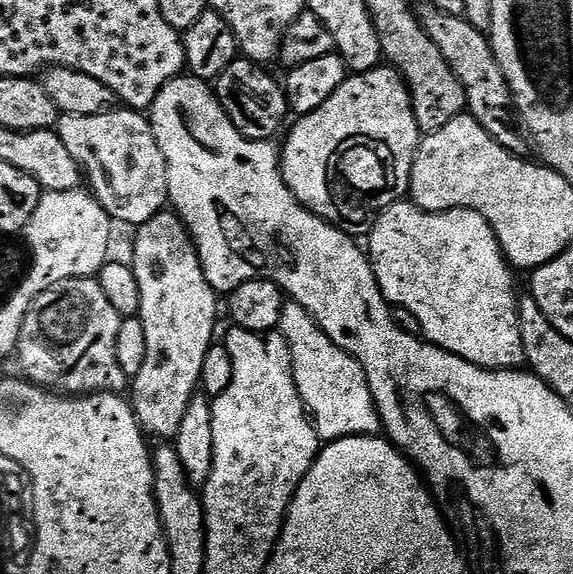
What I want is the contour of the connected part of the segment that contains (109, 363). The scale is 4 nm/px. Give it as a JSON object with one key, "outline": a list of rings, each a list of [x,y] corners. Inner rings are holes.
{"outline":[[[97,277],[52,284],[48,292],[36,296],[28,316],[24,316],[16,351],[21,373],[33,385],[63,396],[122,392],[128,386],[124,368],[116,360],[116,332],[120,332],[122,320],[116,308],[108,304],[104,292],[100,292]]]}

